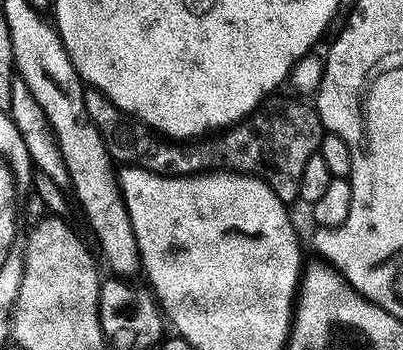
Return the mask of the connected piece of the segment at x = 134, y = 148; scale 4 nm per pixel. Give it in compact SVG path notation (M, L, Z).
M92 88L85 90L85 115L88 116L91 125L99 132L103 144L107 148L110 159L121 166L138 166L144 170L150 170L156 174L171 175L169 166L177 166L177 176L196 176L202 172L232 172L235 174L251 174L259 176L262 182L268 182L270 188L279 196L279 200L286 204L296 203L299 198L299 180L303 180L303 167L307 160L311 160L313 154L318 153L323 135L321 117L317 115L316 109L309 106L308 101L281 102L277 107L269 107L267 112L274 116L273 126L269 126L271 120L267 116L258 118L258 113L252 113L243 122L226 129L220 136L212 137L203 146L201 144L178 144L173 140L166 140L158 136L149 127L138 122L136 118L121 111L113 105L113 101L103 92Z

